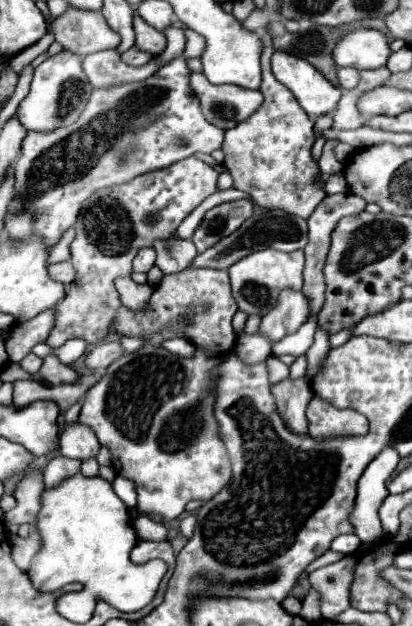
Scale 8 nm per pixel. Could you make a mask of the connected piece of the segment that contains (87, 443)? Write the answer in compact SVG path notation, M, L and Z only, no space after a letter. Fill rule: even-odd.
M79 421L65 423L63 433L61 433L61 443L59 443L61 455L83 461L87 457L95 457L97 451L99 451L99 441L91 427Z

